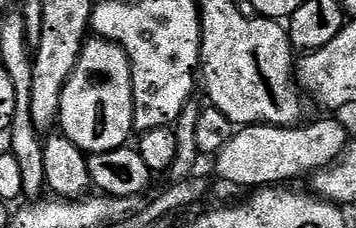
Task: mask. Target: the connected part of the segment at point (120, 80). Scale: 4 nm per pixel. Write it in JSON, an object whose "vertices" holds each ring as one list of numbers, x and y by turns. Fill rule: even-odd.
{"vertices":[[101,38,87,39,82,45,82,56,60,98,58,124,61,135,87,154,111,152,131,143,135,135,132,66,121,46]]}

